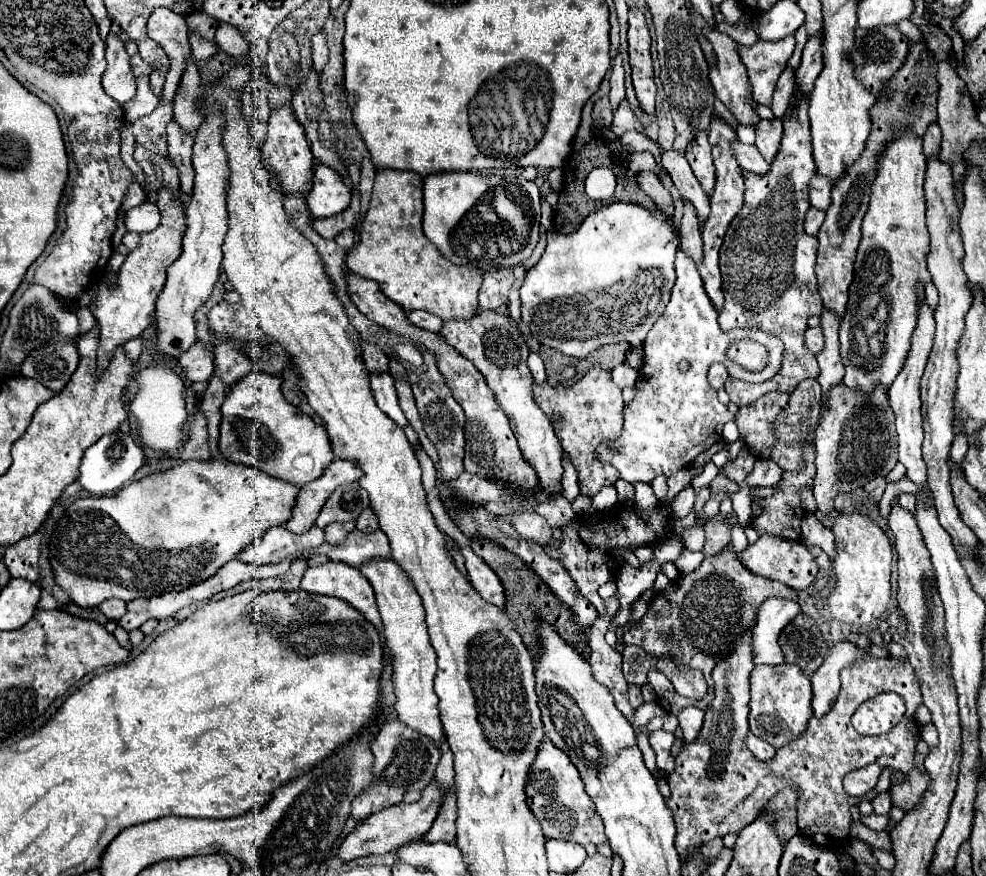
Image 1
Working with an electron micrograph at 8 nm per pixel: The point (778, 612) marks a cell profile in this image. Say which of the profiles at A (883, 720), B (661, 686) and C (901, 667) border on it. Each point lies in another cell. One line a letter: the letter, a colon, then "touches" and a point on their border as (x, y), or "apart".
A: apart
B: touches (772, 597)
C: touches (752, 645)

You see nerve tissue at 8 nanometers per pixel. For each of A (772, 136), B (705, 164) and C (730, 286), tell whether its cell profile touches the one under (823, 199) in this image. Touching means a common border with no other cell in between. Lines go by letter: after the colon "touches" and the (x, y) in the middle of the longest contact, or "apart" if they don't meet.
A: apart
B: apart
C: touches (808, 189)

